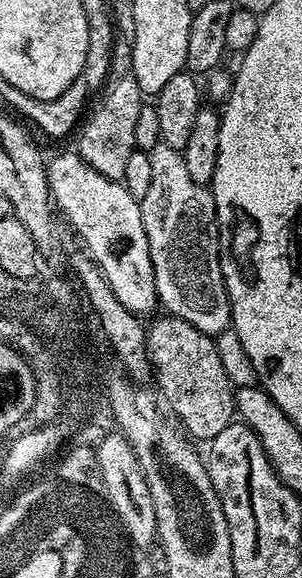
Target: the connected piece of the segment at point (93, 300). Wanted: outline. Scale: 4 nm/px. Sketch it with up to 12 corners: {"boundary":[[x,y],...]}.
{"boundary":[[95,260],[72,267],[124,372],[146,383],[154,368],[141,318],[117,299]]}

